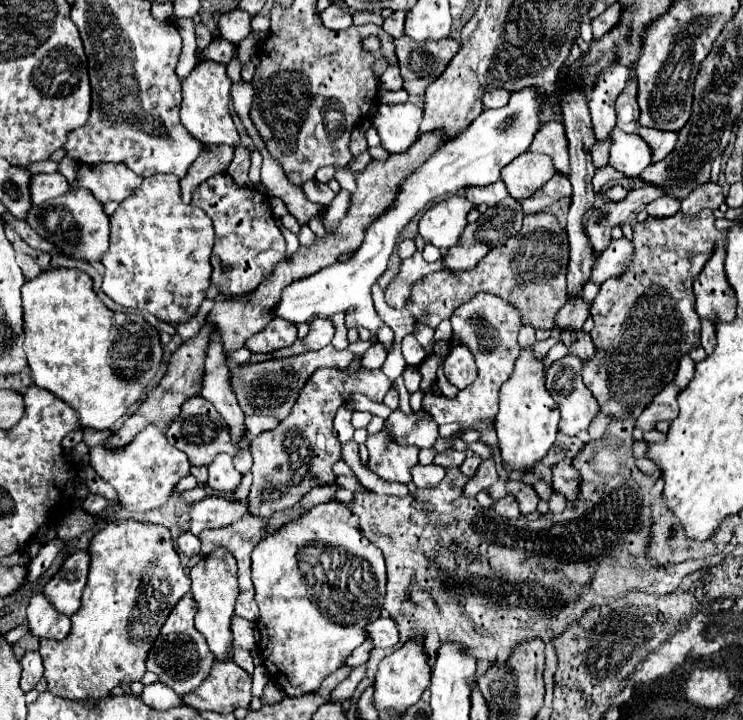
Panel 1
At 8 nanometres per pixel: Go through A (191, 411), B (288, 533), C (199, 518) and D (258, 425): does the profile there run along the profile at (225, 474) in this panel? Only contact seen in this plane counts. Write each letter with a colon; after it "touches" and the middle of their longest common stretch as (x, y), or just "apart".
A: touches (218, 454)
B: apart
C: touches (225, 498)
D: apart

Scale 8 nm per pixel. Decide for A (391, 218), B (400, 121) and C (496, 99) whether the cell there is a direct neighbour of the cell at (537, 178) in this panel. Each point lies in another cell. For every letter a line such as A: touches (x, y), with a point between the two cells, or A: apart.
A: touches (511, 161)
B: apart
C: apart

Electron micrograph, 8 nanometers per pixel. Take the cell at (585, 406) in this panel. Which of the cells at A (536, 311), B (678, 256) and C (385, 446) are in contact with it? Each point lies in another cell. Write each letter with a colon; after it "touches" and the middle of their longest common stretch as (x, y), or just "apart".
A: apart
B: touches (588, 387)
C: apart

